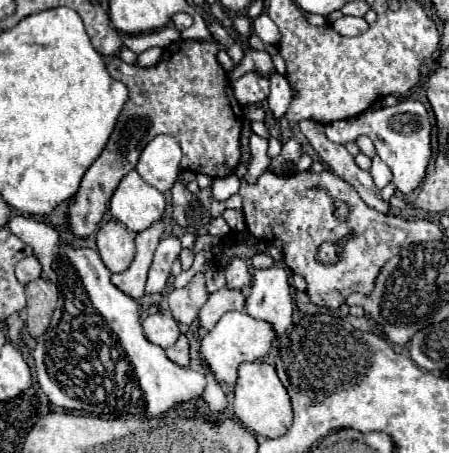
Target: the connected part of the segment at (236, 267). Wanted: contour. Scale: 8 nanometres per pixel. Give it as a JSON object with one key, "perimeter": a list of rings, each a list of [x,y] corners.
{"perimeter":[[[232,259],[226,267],[226,285],[230,289],[242,289],[248,287],[252,281],[252,275],[248,273],[248,265],[242,259]]]}

